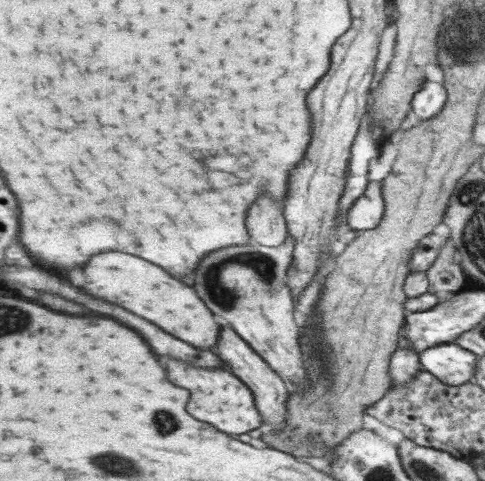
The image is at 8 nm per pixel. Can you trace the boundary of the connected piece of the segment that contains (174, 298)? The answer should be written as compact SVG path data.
M109 252L101 256L93 256L93 260L85 266L87 284L85 292L115 302L133 314L147 318L161 326L165 332L189 342L195 348L213 350L220 342L222 322L208 305L197 296L197 292L175 280L163 268L125 252Z

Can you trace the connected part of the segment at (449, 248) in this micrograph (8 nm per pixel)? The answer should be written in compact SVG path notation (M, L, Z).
M448 238L440 246L439 256L428 271L424 272L427 279L427 293L433 294L440 301L449 299L454 293L459 292L465 286L465 276L457 265L456 251Z

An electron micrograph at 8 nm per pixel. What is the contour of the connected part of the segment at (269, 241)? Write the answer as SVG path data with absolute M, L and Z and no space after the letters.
M259 198L249 210L249 232L259 245L281 246L290 235L288 218L285 216L283 202L273 198Z

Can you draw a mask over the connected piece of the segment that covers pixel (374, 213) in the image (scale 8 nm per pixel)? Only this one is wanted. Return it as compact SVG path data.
M367 182L363 194L357 198L348 214L348 228L358 232L380 224L385 211L384 194L379 192L379 182Z

